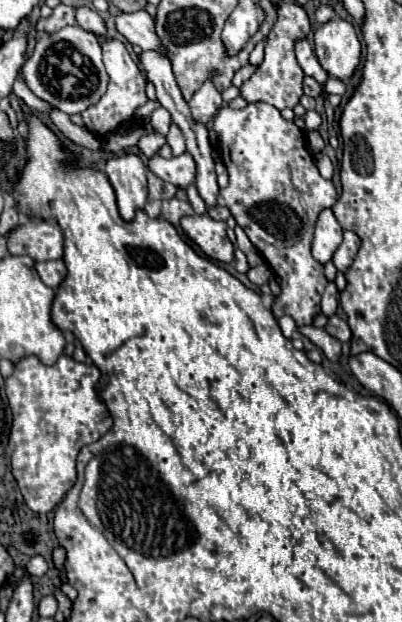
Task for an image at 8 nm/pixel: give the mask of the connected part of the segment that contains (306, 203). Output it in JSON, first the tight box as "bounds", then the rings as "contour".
{"bounds":[212,103,338,327],"contour":[[[248,103],[244,109],[222,107],[214,117],[212,129],[220,137],[220,145],[226,151],[226,169],[230,175],[230,183],[226,189],[218,193],[218,205],[230,209],[236,223],[246,231],[252,245],[260,251],[264,261],[276,271],[280,277],[280,295],[274,297],[272,313],[274,317],[290,315],[296,321],[296,327],[312,325],[314,317],[320,315],[320,299],[328,279],[324,277],[322,263],[318,263],[310,253],[314,223],[318,213],[326,207],[332,207],[338,199],[336,187],[332,181],[320,177],[318,167],[306,151],[306,135],[292,121],[286,121],[278,109],[266,103]]]}

